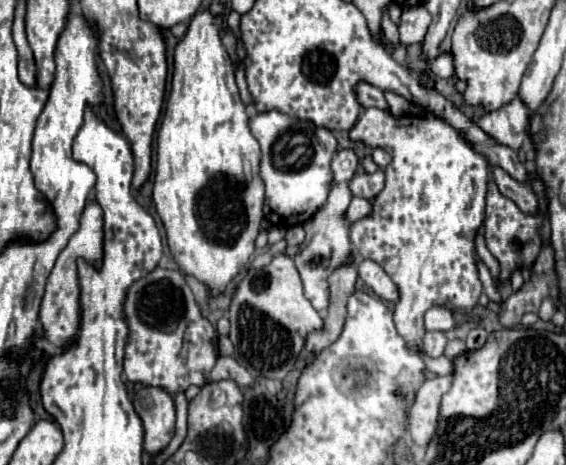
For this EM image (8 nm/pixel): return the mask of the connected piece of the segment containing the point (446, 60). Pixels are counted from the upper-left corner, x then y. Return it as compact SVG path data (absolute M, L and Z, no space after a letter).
M442 54L442 56L438 56L438 58L430 64L430 70L432 70L436 76L454 76L452 54Z

